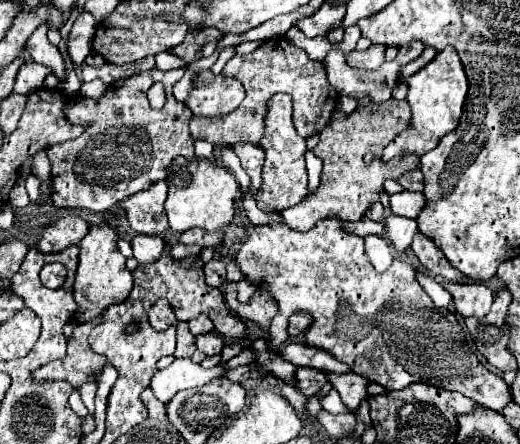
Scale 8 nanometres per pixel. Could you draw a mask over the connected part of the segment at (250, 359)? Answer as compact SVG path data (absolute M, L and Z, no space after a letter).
M245 349L241 355L229 359L227 363L233 363L233 367L239 367L239 365L251 365L251 363L255 363L255 359L257 359L255 351L253 349Z

